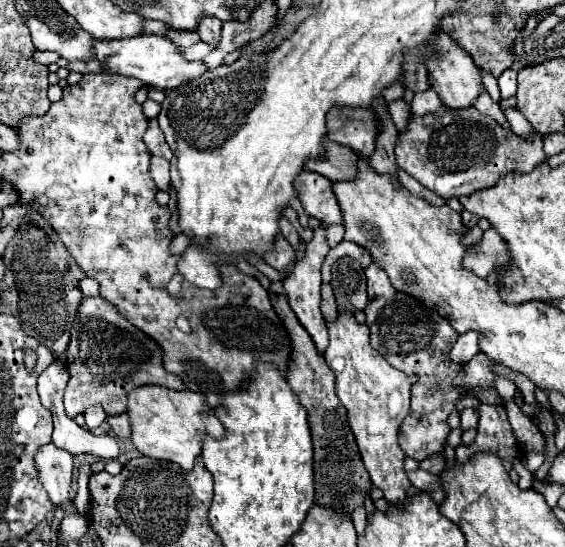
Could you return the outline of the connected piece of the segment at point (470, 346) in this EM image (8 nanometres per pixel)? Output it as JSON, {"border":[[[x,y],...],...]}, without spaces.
{"border":[[[477,331],[459,335],[457,343],[451,349],[451,359],[455,363],[467,363],[473,355],[479,353],[479,337],[481,337],[481,333],[477,333]]]}

